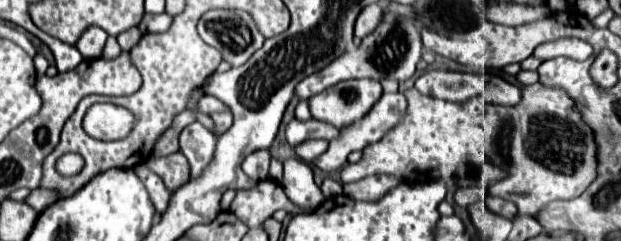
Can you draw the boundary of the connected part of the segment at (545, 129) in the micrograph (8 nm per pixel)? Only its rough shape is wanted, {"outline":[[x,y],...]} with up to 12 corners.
{"outline":[[561,87],[489,107],[489,195],[517,221],[579,197],[595,135]]}

